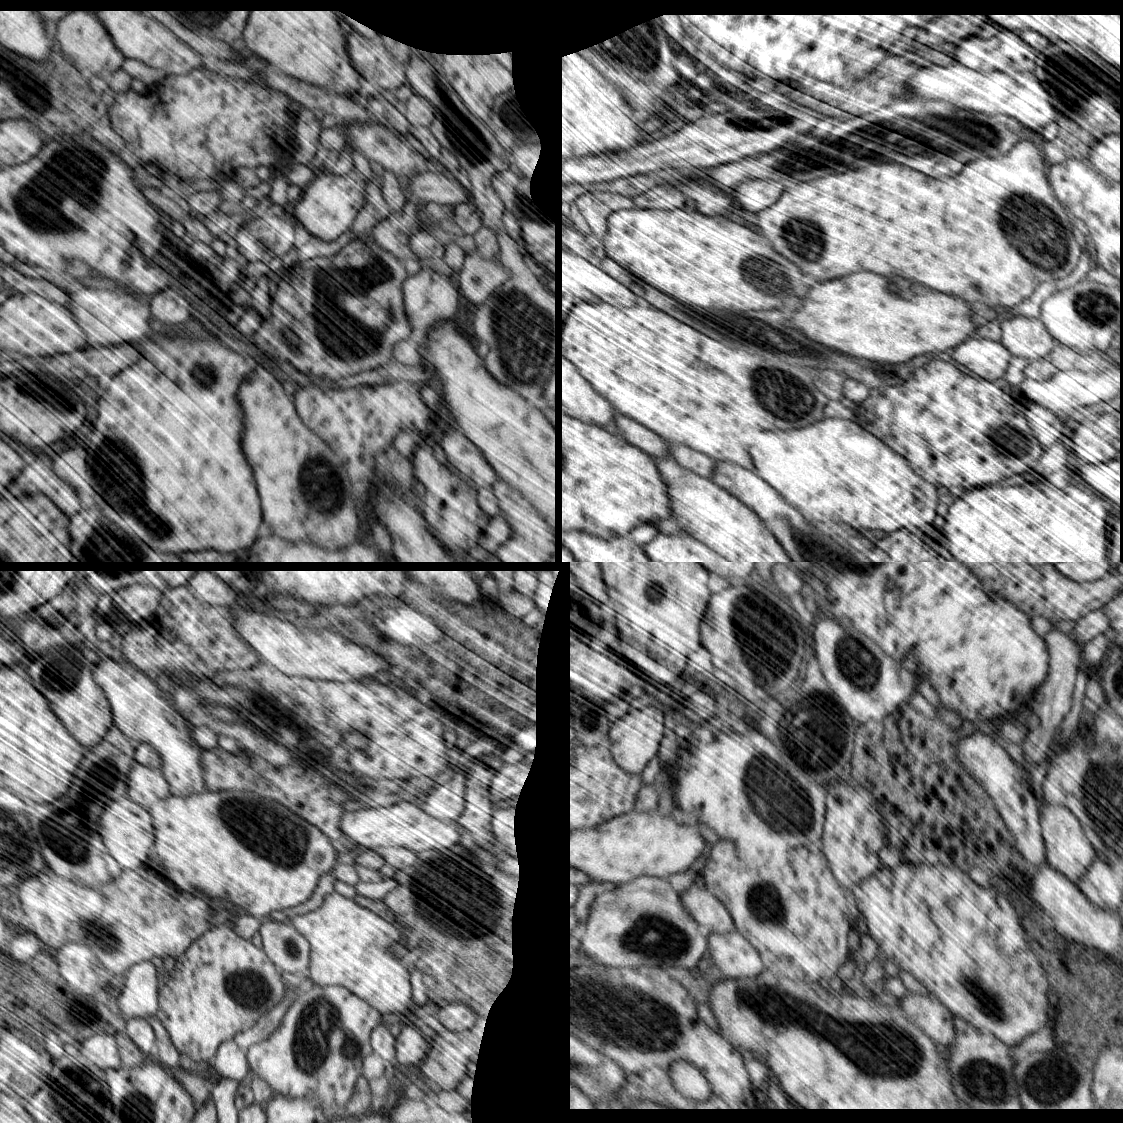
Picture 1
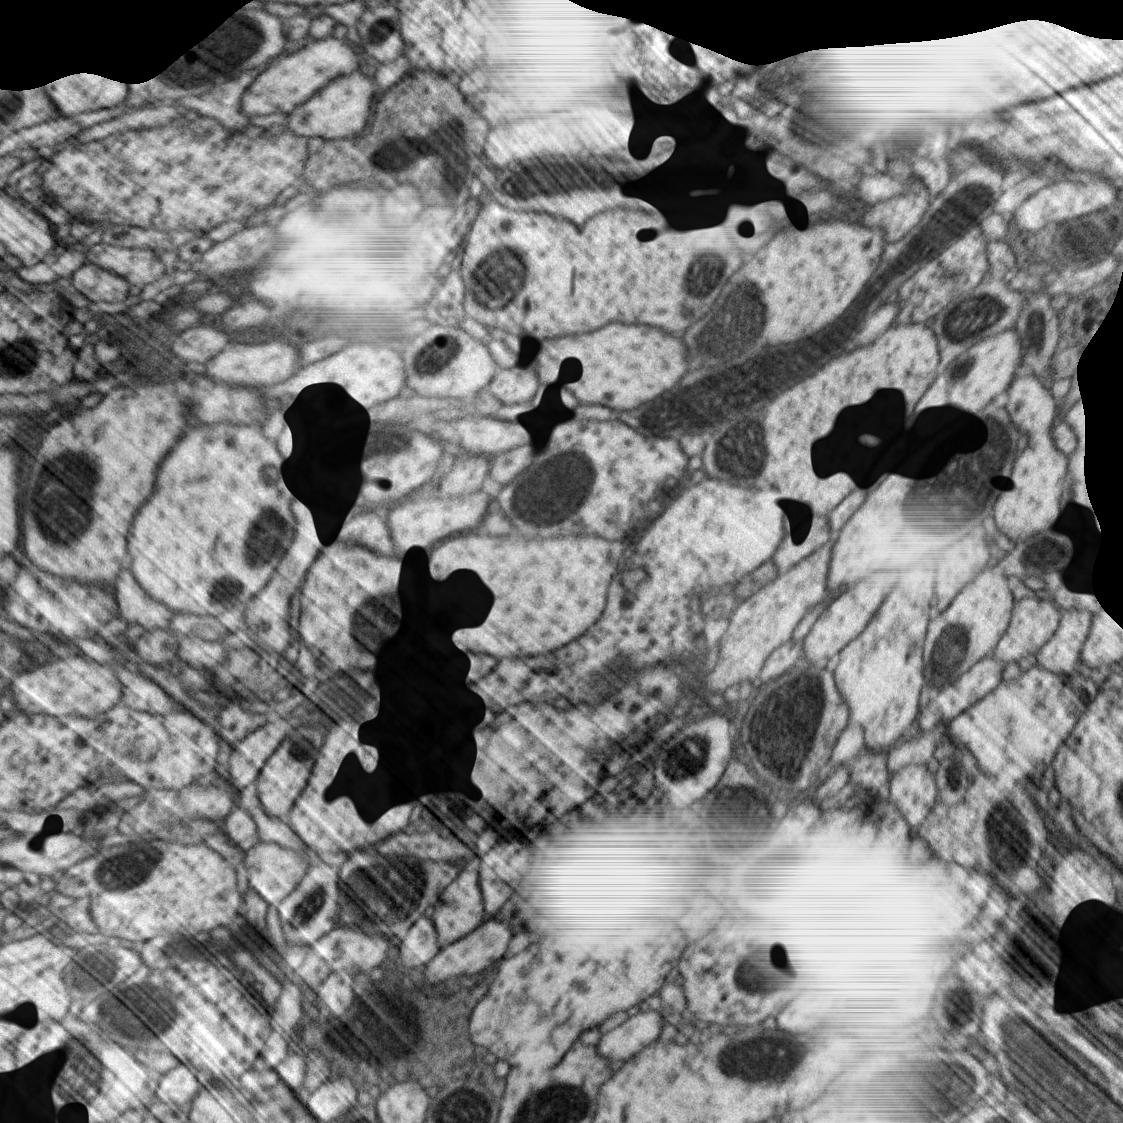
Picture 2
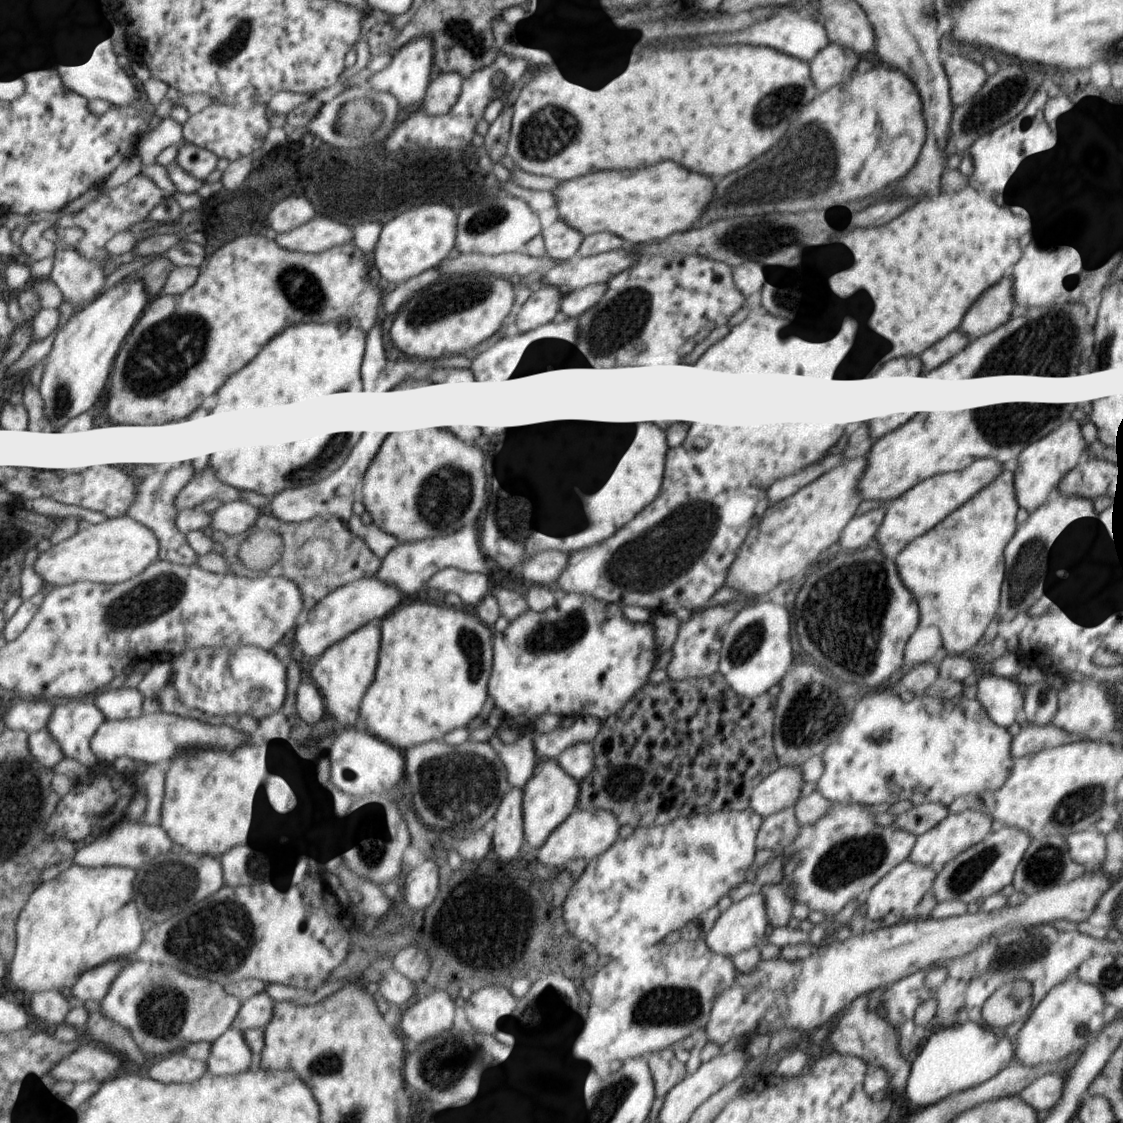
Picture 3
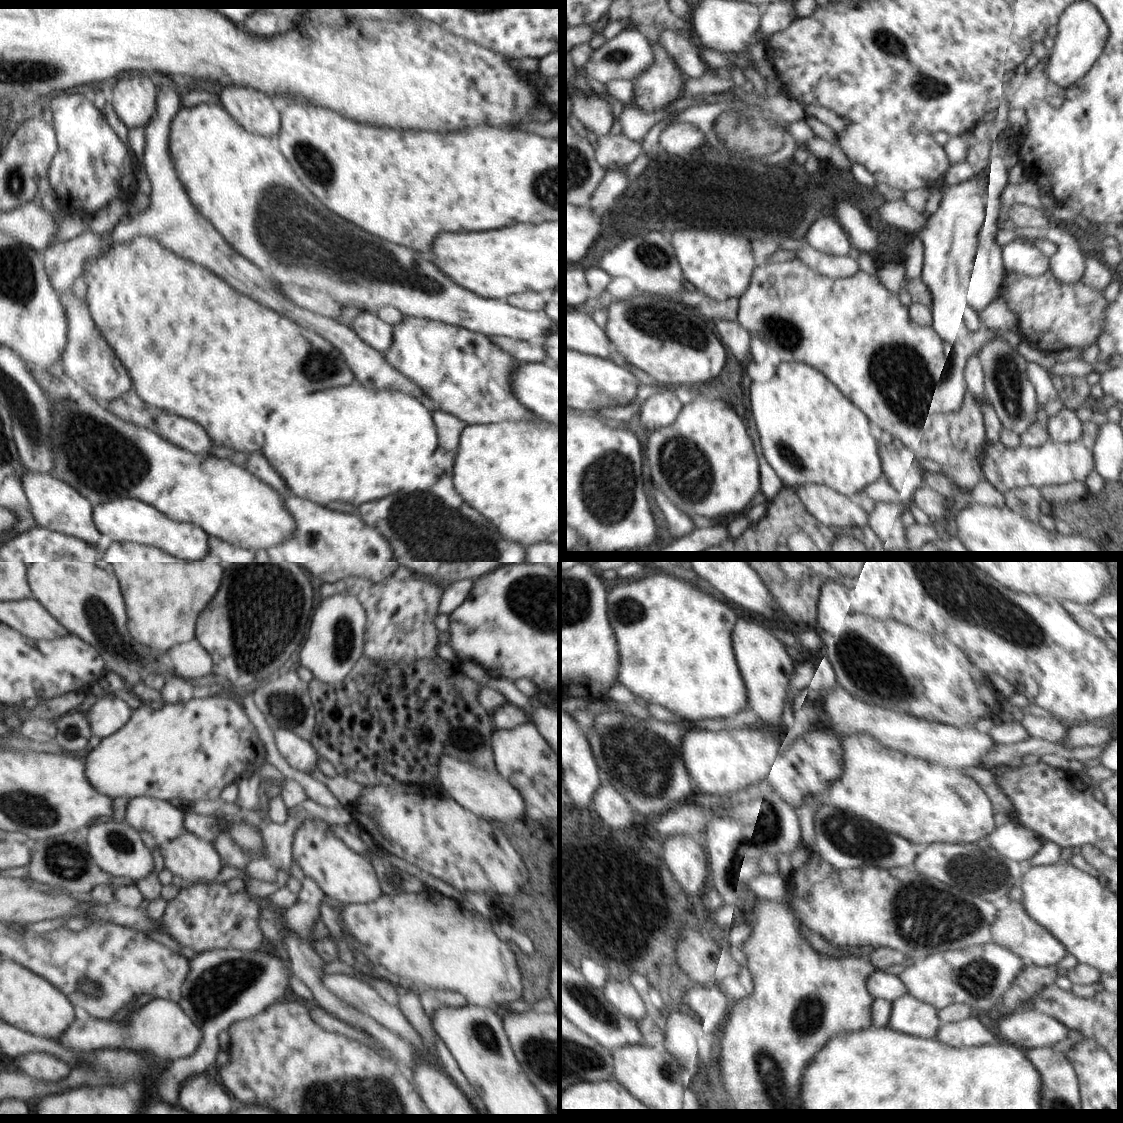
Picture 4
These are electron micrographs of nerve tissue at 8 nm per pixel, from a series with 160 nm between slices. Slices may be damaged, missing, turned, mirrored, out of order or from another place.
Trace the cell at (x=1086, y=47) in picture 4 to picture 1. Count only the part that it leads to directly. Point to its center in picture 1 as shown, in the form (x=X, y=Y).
(x=328, y=209)

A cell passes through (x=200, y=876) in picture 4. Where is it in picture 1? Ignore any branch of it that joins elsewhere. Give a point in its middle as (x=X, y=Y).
(x=733, y=954)

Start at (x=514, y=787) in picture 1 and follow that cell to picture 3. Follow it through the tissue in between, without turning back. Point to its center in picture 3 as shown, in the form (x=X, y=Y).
(x=30, y=716)

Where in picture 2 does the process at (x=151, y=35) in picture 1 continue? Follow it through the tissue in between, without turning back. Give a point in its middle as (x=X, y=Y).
(x=291, y=80)

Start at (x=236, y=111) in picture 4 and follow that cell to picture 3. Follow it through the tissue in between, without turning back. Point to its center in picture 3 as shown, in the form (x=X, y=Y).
(x=832, y=67)

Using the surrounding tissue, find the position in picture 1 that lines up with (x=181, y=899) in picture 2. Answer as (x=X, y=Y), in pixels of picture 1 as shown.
(x=214, y=872)

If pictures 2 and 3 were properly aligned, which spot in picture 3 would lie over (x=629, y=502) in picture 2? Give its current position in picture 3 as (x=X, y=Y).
(x=679, y=330)

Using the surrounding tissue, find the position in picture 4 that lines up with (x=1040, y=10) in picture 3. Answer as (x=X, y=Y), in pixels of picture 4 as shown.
(x=59, y=17)

